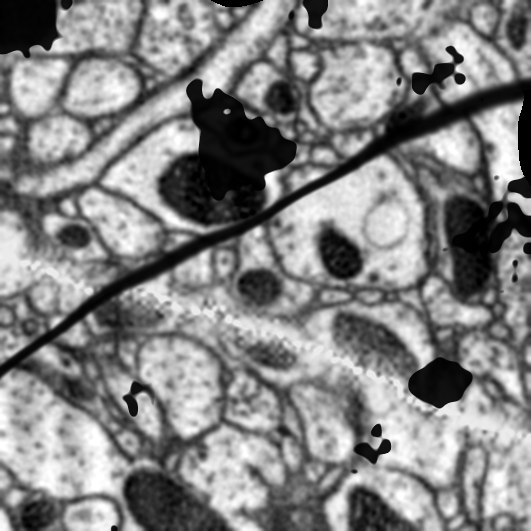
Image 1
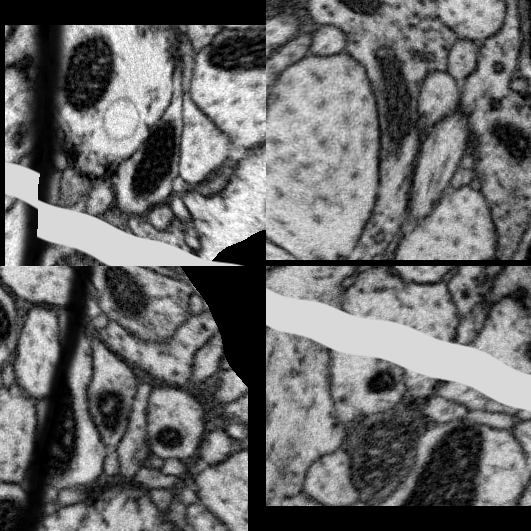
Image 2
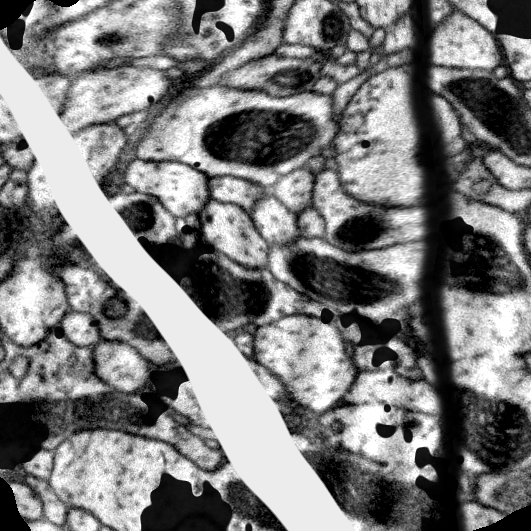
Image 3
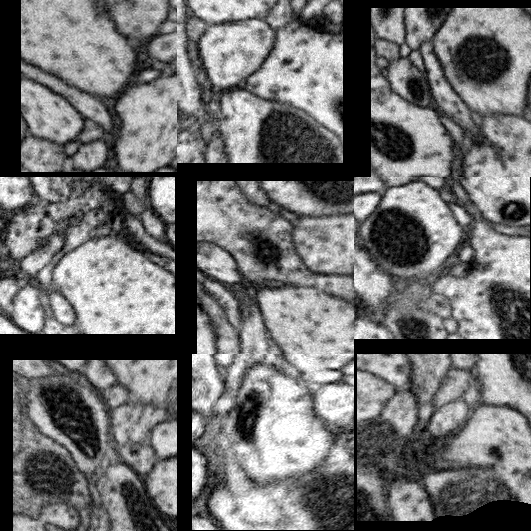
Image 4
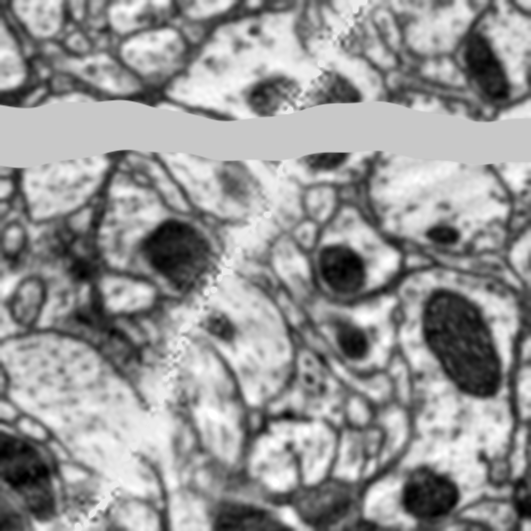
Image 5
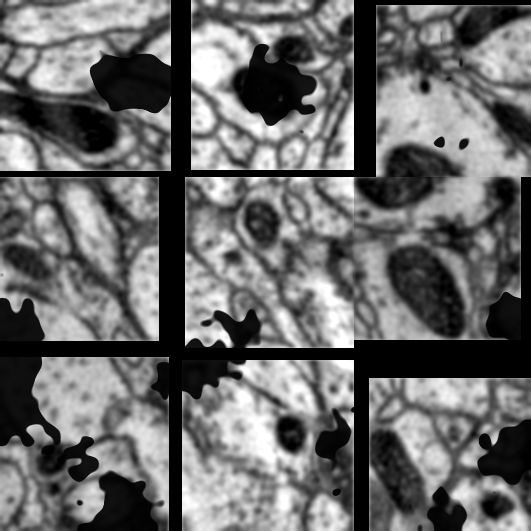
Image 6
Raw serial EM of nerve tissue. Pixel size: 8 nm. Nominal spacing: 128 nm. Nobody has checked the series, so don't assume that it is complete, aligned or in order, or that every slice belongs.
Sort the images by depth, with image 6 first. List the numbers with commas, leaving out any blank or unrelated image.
6, 2, 3, 1, 5, 4

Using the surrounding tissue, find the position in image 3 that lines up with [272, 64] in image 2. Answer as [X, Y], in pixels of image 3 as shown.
[38, 500]

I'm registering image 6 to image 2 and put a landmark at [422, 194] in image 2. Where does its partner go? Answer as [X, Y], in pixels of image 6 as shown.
[124, 289]

